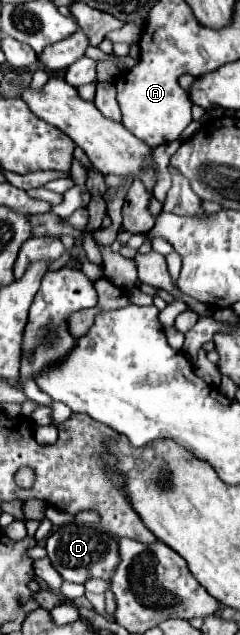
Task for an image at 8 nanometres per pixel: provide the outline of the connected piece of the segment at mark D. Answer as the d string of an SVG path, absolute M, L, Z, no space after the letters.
M69 524L59 528L47 538L45 548L53 568L67 582L75 582L75 584L83 584L91 576L109 580L113 574L113 566L117 566L117 540L113 540L107 534L101 534L97 528L87 524Z

